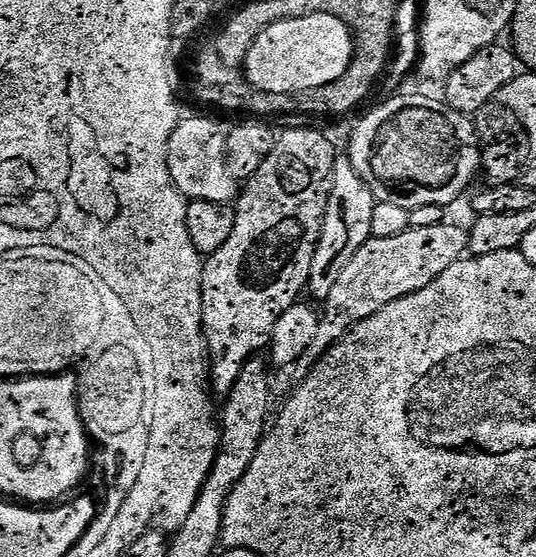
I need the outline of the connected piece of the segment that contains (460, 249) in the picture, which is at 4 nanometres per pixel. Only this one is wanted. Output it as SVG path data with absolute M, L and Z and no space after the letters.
M430 224L427 228L411 226L404 234L392 238L367 240L355 254L352 270L340 273L335 286L325 295L326 306L321 311L318 326L319 345L331 347L357 327L356 324L376 315L381 308L405 301L406 297L424 290L436 282L440 274L451 271L467 255L469 246L469 231L454 224Z

